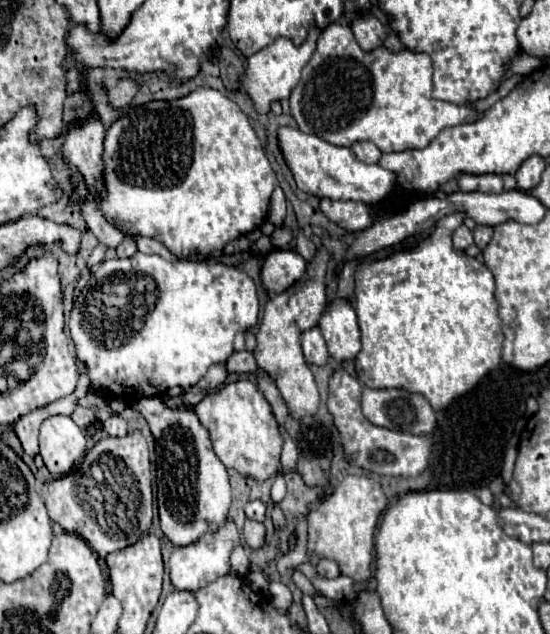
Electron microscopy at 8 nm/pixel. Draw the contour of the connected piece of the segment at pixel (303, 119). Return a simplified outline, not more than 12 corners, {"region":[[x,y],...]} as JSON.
{"region":[[330,23],[292,89],[298,129],[422,149],[480,111],[432,97],[430,55]]}

